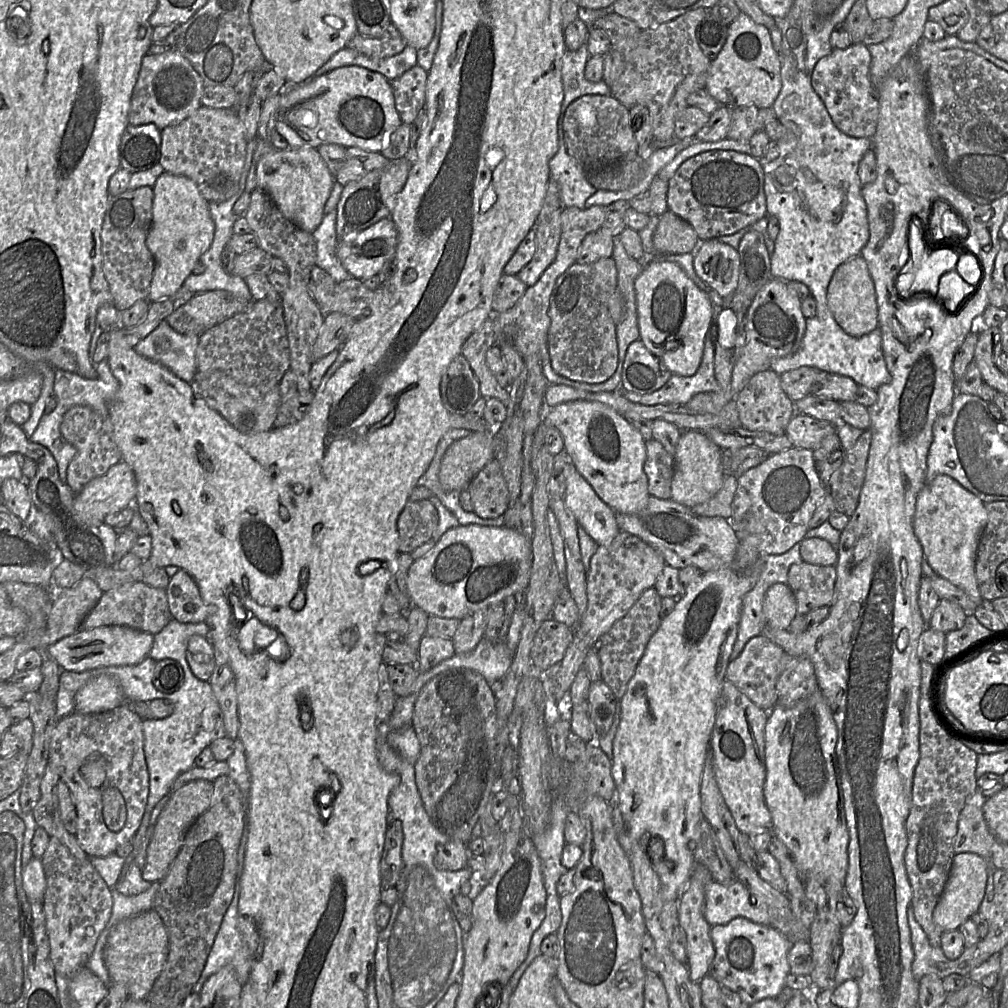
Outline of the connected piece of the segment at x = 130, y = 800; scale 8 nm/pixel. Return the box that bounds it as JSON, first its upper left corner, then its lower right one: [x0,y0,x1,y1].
[48,704,149,857]

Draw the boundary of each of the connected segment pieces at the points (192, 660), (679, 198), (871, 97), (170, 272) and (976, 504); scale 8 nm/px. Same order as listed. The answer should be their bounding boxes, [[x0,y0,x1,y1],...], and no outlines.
[[186,636,215,681],[668,150,767,241],[812,44,879,138],[146,171,215,303],[913,475,990,605]]

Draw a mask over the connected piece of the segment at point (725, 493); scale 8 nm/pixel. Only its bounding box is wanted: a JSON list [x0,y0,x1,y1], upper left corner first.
[690,475,737,519]

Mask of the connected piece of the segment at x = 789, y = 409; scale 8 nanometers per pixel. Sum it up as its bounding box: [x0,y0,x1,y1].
[734,370,796,435]

